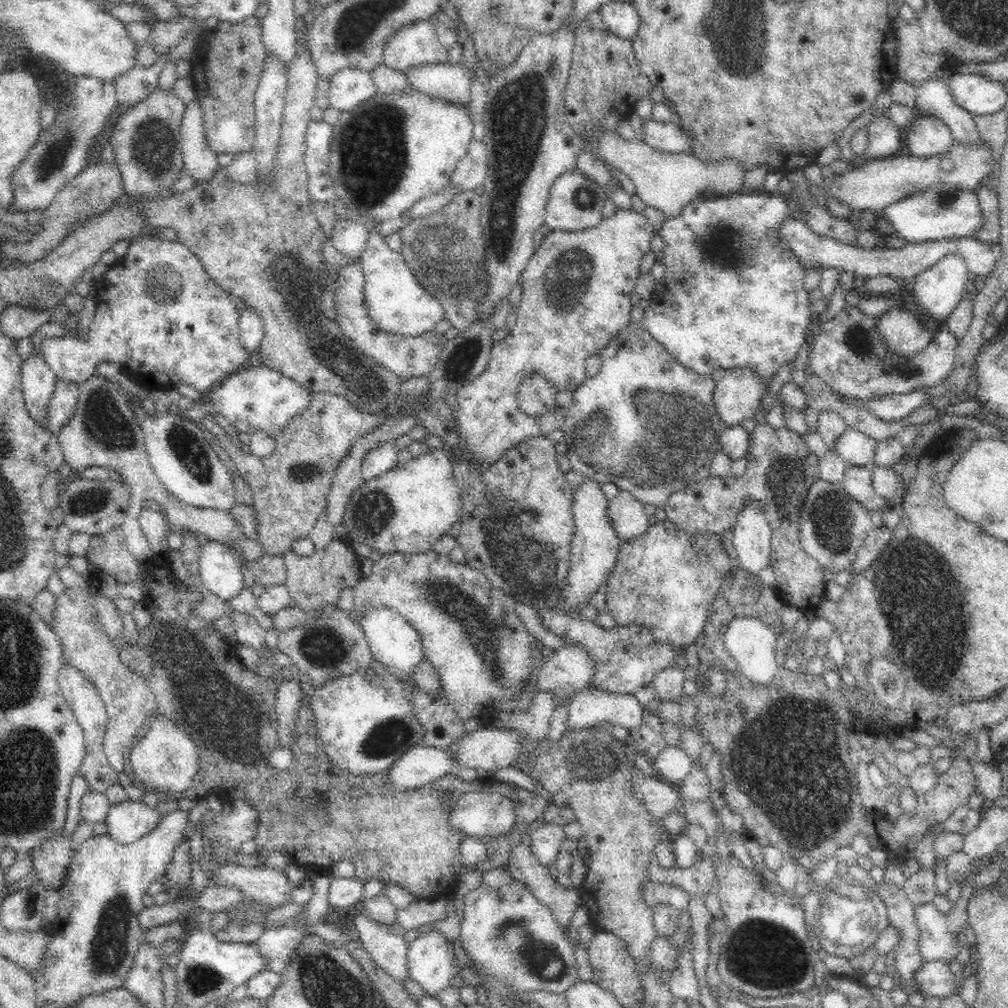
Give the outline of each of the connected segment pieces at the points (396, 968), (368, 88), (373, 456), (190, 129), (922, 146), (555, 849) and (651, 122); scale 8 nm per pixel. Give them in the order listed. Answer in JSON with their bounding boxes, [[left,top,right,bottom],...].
[[354,904,411,984],[329,67,377,113],[361,439,400,481],[180,99,217,181],[905,115,954,157],[532,823,568,870],[641,117,689,154]]

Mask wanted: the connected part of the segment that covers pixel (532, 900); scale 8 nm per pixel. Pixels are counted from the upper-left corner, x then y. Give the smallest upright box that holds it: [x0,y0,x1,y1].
[459,881,581,995]

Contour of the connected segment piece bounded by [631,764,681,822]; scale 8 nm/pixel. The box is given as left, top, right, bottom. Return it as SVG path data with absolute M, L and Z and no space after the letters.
M634 764L631 772L633 788L642 794L642 802L649 814L662 820L666 812L680 807L680 795L675 786L664 783L658 777L650 777Z

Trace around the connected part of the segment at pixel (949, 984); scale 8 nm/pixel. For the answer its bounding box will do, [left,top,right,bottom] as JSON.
[916,962,958,1001]

